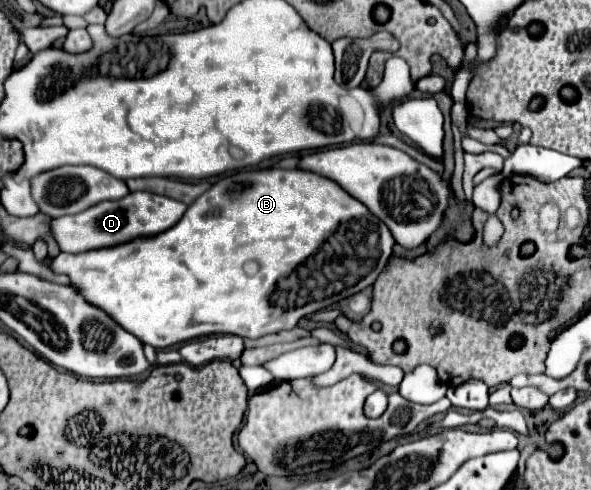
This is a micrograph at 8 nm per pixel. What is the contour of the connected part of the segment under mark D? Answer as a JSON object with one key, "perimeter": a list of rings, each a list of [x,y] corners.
{"perimeter":[[[131,192],[121,200],[99,202],[99,204],[95,204],[95,208],[87,208],[87,212],[55,218],[51,222],[51,228],[53,228],[55,240],[59,242],[59,248],[63,252],[81,254],[81,252],[89,252],[89,250],[125,244],[135,238],[157,236],[159,232],[165,232],[171,226],[175,226],[179,222],[179,218],[185,214],[185,210],[187,210],[187,206],[179,200],[159,196],[153,192]]]}

